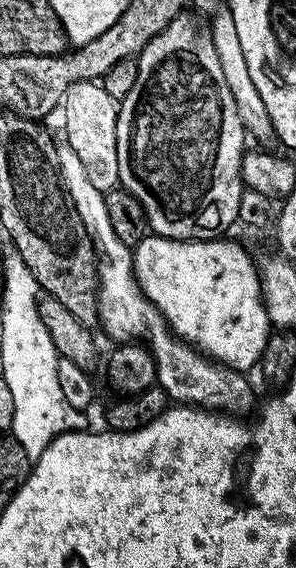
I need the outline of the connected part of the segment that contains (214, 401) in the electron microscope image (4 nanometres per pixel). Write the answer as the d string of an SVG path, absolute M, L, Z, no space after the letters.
M64 140L57 143L58 147L58 171L62 173L62 183L66 185L68 196L72 196L72 204L76 204L76 212L80 212L80 220L84 220L84 228L88 228L88 236L94 245L96 260L98 261L98 326L108 337L111 343L121 344L141 340L150 347L152 356L156 360L156 385L166 393L167 399L171 403L184 406L201 406L203 410L215 412L229 412L238 416L241 410L250 410L254 406L254 390L250 387L250 382L245 373L234 370L230 366L225 366L222 362L215 362L212 358L207 358L197 346L191 346L189 342L175 334L174 329L166 322L163 314L146 299L144 293L138 286L134 278L134 256L131 247L125 246L123 241L116 236L115 230L108 220L106 195L98 190L88 180L84 173L84 164L80 164L80 156L72 152L72 148Z

